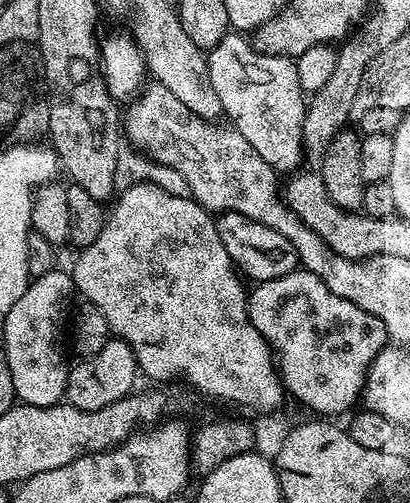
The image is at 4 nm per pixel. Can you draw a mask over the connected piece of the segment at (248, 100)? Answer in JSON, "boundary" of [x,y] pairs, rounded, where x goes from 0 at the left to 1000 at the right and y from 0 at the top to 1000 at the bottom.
{"boundary":[[[512,101],[502,105],[507,143],[515,149],[515,169],[527,175],[544,207],[544,223],[563,229],[571,252],[585,266],[610,280],[612,288],[646,322],[656,322],[673,344],[707,344],[727,336],[744,312],[739,284],[739,233],[744,229],[744,187],[734,175],[727,179],[690,179],[690,171],[671,171],[671,163],[651,163],[651,147],[612,147],[612,139],[559,139],[559,119],[534,119],[534,107]]]}

